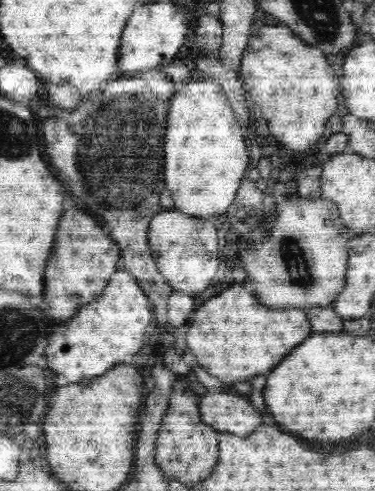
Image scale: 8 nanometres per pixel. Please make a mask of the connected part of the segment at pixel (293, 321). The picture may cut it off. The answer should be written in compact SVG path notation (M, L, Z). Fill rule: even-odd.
M239 284L205 302L193 316L187 342L197 362L225 384L247 382L253 376L269 374L293 346L299 346L311 332L311 322L304 309L290 307L269 310L261 306L251 292Z

